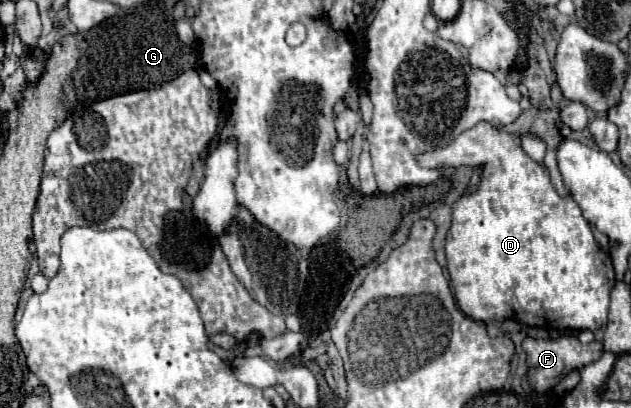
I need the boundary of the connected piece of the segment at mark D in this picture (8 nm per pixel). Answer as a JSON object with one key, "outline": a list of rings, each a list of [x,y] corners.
{"outline":[[[481,121],[477,123],[473,129],[467,129],[463,131],[459,137],[455,137],[449,145],[445,147],[439,147],[439,149],[431,149],[431,151],[425,151],[421,155],[417,155],[417,163],[421,167],[427,167],[427,169],[443,169],[443,167],[473,167],[475,171],[477,169],[483,169],[481,171],[481,183],[479,187],[469,193],[469,195],[461,195],[453,207],[451,207],[451,227],[447,231],[447,239],[445,239],[445,257],[447,257],[447,271],[451,275],[451,287],[453,287],[453,293],[455,293],[455,299],[457,299],[457,305],[459,309],[475,319],[475,321],[491,321],[491,319],[515,319],[523,325],[531,325],[531,327],[545,327],[547,329],[558,330],[589,330],[597,331],[599,327],[607,325],[607,311],[609,311],[609,295],[611,295],[611,289],[615,285],[615,273],[613,273],[613,263],[611,263],[611,257],[597,245],[595,237],[593,237],[593,231],[591,231],[591,225],[589,221],[583,217],[583,211],[581,207],[577,205],[577,201],[573,199],[571,193],[567,193],[565,197],[561,197],[553,183],[551,183],[551,177],[549,177],[549,171],[545,165],[539,165],[537,161],[533,161],[525,151],[523,147],[519,145],[519,139],[501,129],[501,127],[495,127],[487,121]]]}

